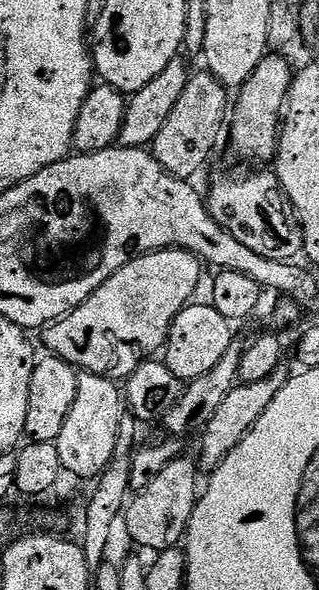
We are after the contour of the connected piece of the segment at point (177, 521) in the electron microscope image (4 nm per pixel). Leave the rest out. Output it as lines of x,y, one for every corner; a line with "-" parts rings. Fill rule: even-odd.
190,455
178,456
144,492
134,497
135,505
128,507
125,512
127,518
127,532
143,548
148,548
151,554
158,554
170,548
179,548
184,543
187,527
201,492
199,472
201,468

